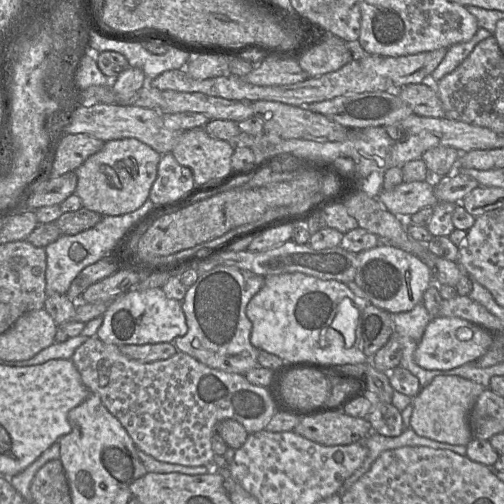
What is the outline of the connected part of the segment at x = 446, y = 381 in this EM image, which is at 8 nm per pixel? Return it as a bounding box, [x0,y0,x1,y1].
[410,376,484,446]

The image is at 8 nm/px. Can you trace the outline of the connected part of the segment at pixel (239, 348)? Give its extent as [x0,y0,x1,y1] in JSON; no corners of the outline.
[173,266,265,375]

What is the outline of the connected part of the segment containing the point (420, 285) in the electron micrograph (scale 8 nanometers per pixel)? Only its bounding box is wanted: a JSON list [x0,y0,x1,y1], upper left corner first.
[354,244,433,313]

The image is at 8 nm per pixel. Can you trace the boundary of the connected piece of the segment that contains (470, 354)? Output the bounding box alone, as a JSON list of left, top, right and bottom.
[415,316,500,370]

